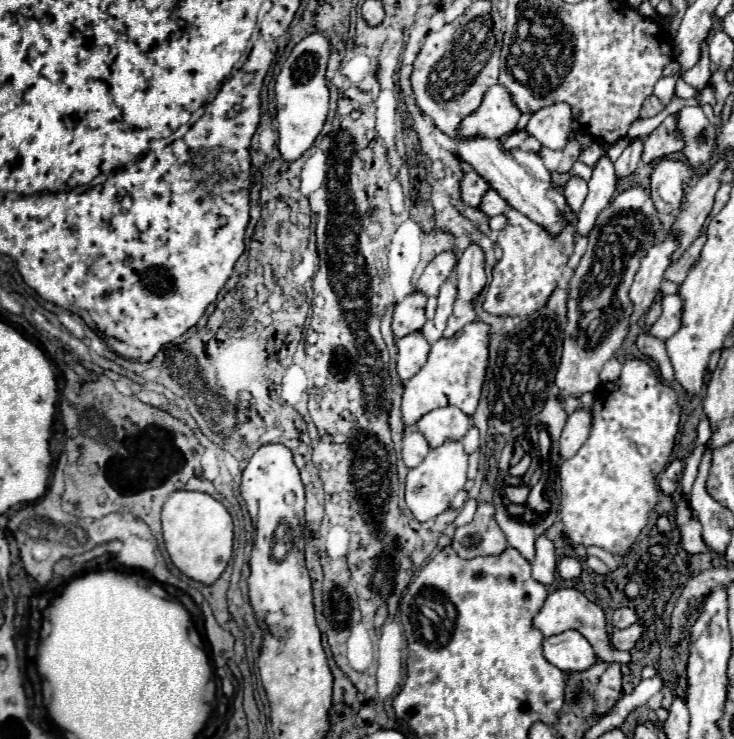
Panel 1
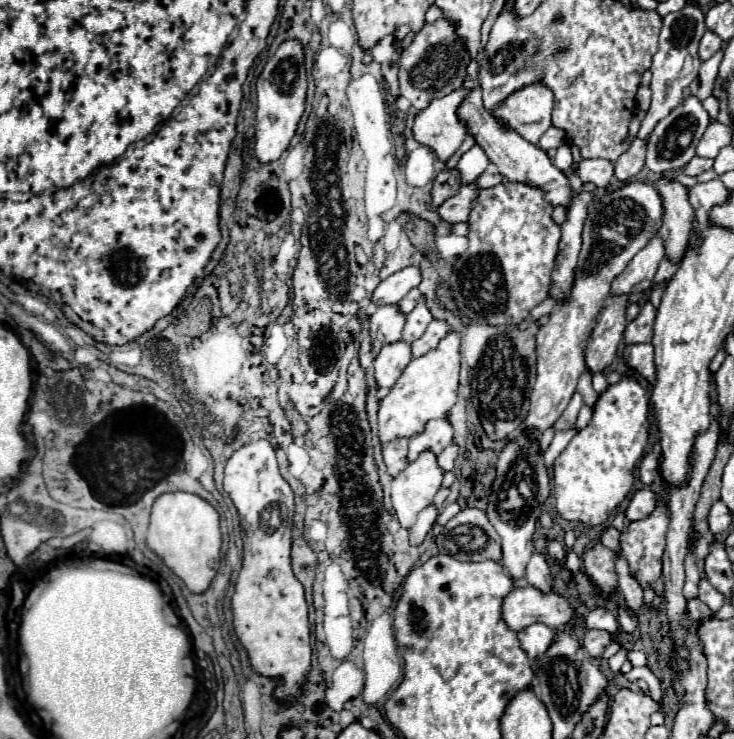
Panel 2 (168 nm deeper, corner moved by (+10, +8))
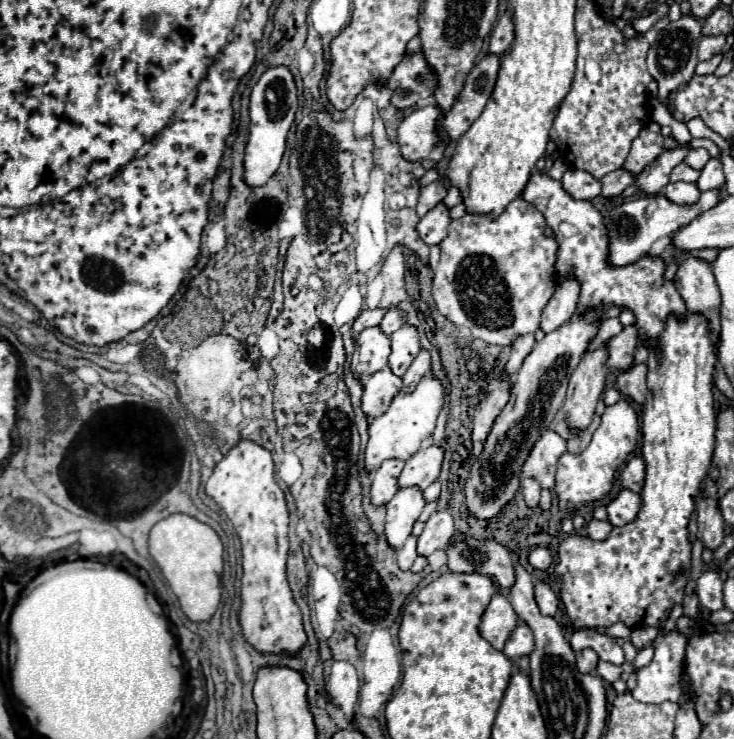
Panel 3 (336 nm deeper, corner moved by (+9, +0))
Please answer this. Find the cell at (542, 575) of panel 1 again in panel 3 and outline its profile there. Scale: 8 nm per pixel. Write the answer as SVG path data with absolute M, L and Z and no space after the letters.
M535 584L535 600L537 600L537 606L543 616L555 616L559 598L547 584Z

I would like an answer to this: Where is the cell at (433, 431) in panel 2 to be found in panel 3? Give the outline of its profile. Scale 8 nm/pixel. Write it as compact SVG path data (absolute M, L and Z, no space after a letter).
M425 444L411 460L405 462L405 468L399 474L399 488L417 486L419 490L425 490L429 484L433 484L439 476L443 462L443 450L433 444Z

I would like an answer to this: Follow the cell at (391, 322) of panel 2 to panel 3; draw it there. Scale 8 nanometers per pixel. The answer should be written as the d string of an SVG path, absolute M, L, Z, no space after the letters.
M365 328L357 340L351 358L351 372L357 380L379 372L387 366L387 356L391 354L391 340L379 328Z

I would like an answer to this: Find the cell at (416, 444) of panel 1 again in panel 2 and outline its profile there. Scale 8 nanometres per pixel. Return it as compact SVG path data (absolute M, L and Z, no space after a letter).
M408 438L390 440L388 444L382 446L382 454L384 454L384 462L388 466L388 474L396 476L408 464Z

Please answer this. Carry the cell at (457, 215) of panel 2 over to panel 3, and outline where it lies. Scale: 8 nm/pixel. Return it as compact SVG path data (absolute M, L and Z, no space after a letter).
M437 204L435 208L431 208L417 224L417 234L419 238L427 244L427 246L435 246L443 240L443 236L447 236L447 228L449 228L449 210L443 204Z

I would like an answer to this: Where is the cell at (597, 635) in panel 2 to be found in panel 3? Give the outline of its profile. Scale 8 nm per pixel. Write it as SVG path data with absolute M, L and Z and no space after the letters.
M587 648L587 650L583 650L583 652L577 652L577 668L579 668L579 672L581 672L581 674L589 674L591 670L595 670L597 660L599 660L599 656L597 656L597 652L591 650L591 648Z

